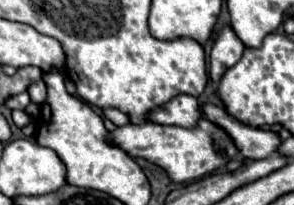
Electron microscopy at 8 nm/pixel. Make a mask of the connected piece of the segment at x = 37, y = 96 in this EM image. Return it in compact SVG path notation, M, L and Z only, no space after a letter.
M35 82L35 84L31 84L29 86L29 96L31 96L31 100L35 102L35 104L41 104L41 102L45 102L45 82Z

